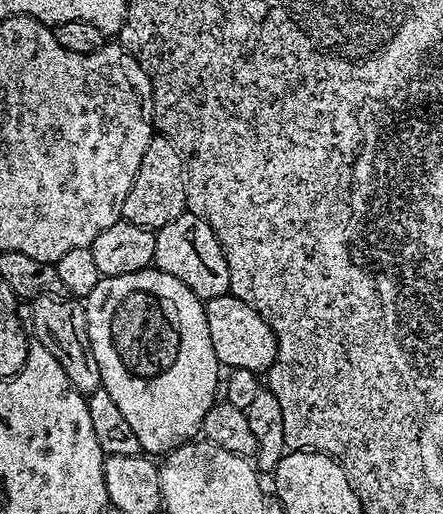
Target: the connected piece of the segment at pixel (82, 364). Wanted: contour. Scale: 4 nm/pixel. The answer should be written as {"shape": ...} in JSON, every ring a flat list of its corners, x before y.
{"shape":[[42,295,31,298,30,305,32,305,31,332,35,340,40,341,42,347,46,347,50,355,54,355,54,359,58,359,62,371,66,371,66,379,70,379,72,386,85,395,101,388,100,372,98,363,94,360,94,351,90,347,90,335,83,304,67,295,63,297]]}

